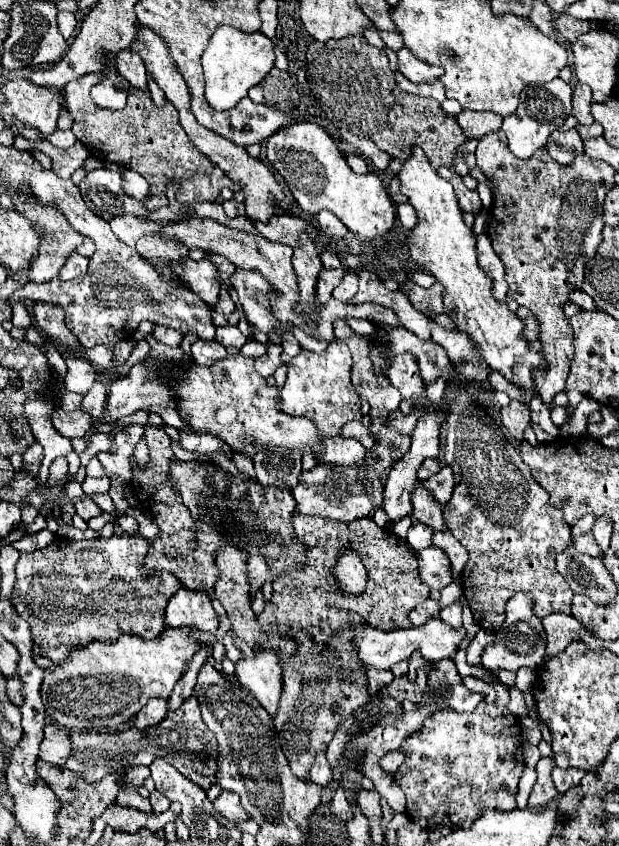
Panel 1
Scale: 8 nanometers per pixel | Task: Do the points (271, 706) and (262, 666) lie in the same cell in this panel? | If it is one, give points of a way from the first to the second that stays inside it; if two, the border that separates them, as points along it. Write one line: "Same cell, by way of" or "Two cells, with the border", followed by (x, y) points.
Same cell, by way of (273, 697)

